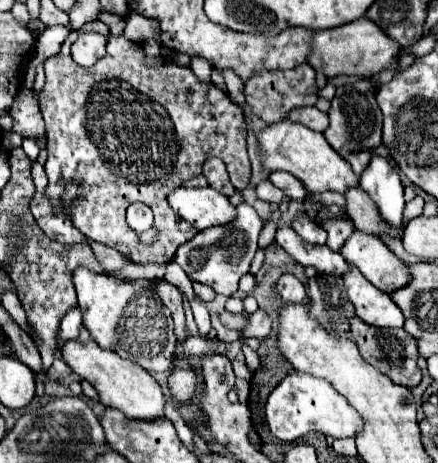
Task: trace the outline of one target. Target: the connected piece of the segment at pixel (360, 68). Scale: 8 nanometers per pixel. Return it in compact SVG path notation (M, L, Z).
M362 16L356 22L348 22L338 28L316 32L308 64L314 70L324 72L328 78L338 76L338 74L370 78L372 74L378 74L382 70L396 68L398 54L400 54L400 48L396 46L396 42L392 42L392 38L386 38L386 34L382 34L382 30L378 30L378 26L374 26L374 22L370 22L366 16Z

